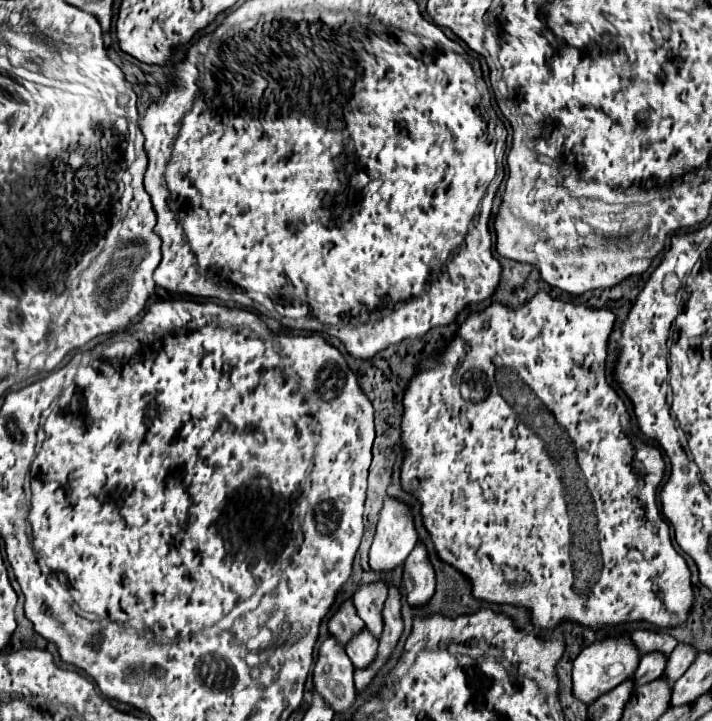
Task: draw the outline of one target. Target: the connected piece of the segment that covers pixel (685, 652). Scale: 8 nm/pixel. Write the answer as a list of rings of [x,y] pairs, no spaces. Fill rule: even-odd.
[[[676,645],[676,649],[672,651],[668,665],[664,669],[664,679],[668,681],[668,685],[674,685],[676,679],[680,679],[686,669],[692,665],[692,661],[696,659],[696,649],[690,645]]]

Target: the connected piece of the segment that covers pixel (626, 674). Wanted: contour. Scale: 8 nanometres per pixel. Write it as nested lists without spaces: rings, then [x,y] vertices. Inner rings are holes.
[[[616,635],[612,639],[604,639],[600,641],[598,645],[590,645],[586,649],[582,649],[582,653],[576,657],[574,661],[574,671],[572,671],[572,679],[574,679],[574,697],[586,705],[594,703],[600,695],[612,691],[616,685],[624,683],[626,679],[632,677],[632,673],[636,671],[636,665],[640,661],[640,653],[638,649],[632,645],[630,637],[626,635]],[[612,663],[622,663],[624,665],[624,671],[618,675],[618,677],[608,677],[606,675],[606,667],[610,667]]]

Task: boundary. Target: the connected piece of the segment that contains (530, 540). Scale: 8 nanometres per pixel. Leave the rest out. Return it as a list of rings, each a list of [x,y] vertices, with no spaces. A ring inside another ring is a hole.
[[[538,291],[518,309],[506,303],[490,303],[482,311],[472,311],[466,321],[460,323],[440,357],[416,363],[416,375],[410,379],[402,399],[404,415],[400,441],[404,461],[400,467],[400,483],[406,493],[418,499],[424,527],[430,533],[438,557],[456,567],[470,581],[472,595],[476,599],[502,605],[520,605],[530,611],[530,623],[538,629],[554,629],[564,621],[584,625],[592,631],[636,621],[646,621],[654,627],[678,627],[688,621],[694,605],[688,565],[674,549],[670,541],[670,527],[662,519],[656,505],[656,489],[666,471],[662,453],[658,447],[646,445],[644,440],[633,434],[632,417],[606,377],[608,339],[614,329],[614,321],[616,315],[610,309],[588,309],[584,305],[564,303],[552,299],[546,291]],[[502,565],[520,565],[532,577],[528,577],[524,585],[516,587],[514,583],[504,581],[504,573],[500,569]]]

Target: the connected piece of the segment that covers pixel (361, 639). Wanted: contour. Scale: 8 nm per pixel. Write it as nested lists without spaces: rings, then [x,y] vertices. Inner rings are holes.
[[[364,629],[346,645],[346,653],[352,659],[356,669],[366,669],[376,659],[376,647],[378,647],[378,641],[372,637],[368,629]]]

